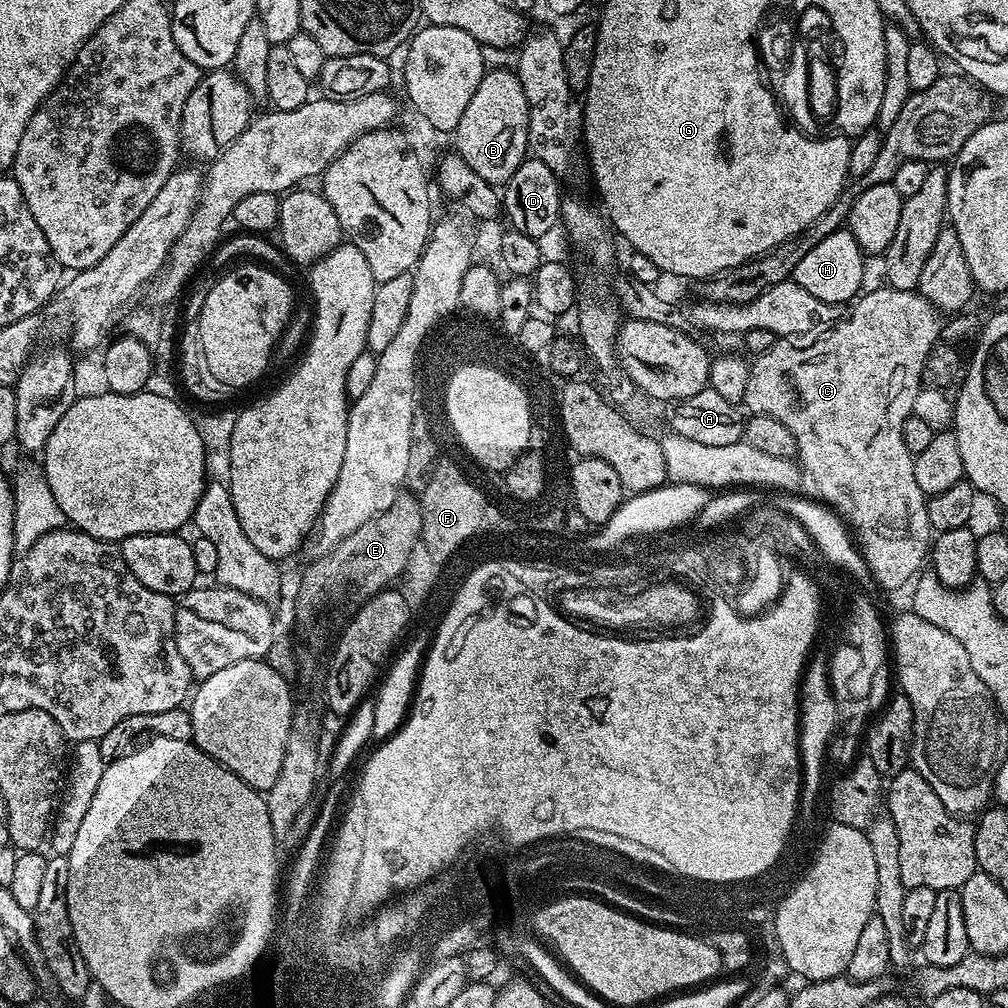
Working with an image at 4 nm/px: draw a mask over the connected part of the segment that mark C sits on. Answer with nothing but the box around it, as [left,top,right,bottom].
[743,286,944,592]

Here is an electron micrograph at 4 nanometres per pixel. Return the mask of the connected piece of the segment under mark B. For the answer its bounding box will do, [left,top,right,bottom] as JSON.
[454,68,529,186]

